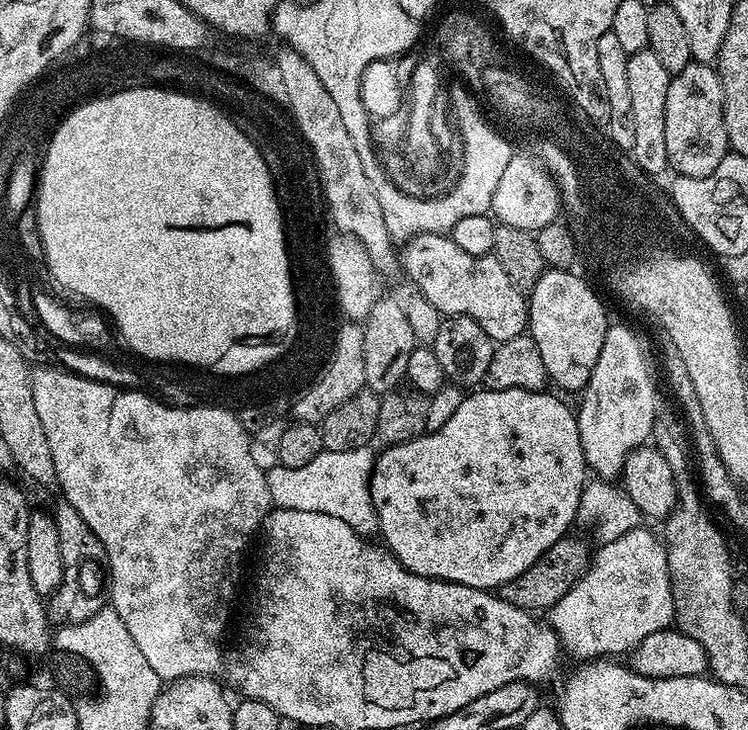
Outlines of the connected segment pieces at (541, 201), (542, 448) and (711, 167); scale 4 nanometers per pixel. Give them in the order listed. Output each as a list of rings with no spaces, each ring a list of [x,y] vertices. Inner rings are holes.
[[[512,154],[494,189],[490,212],[505,229],[535,234],[548,224],[557,223],[559,216],[556,215],[561,215],[559,186],[555,184],[555,178],[533,156]]]
[[[476,390],[473,394],[465,395],[462,406],[454,410],[450,422],[446,422],[440,428],[425,431],[422,436],[415,436],[413,440],[407,440],[401,444],[387,445],[384,453],[375,457],[372,466],[372,501],[376,507],[376,517],[380,523],[379,535],[384,535],[383,543],[389,552],[402,562],[402,566],[414,574],[446,580],[485,590],[498,590],[506,582],[526,574],[542,554],[546,554],[551,548],[565,536],[576,524],[576,511],[579,499],[582,498],[583,488],[586,483],[586,465],[584,451],[580,441],[580,431],[576,421],[576,412],[568,409],[556,396],[551,396],[548,390],[531,392],[530,390]]]
[[[688,64],[686,70],[673,75],[670,90],[666,90],[668,167],[676,176],[706,178],[718,170],[718,162],[729,152],[720,75],[712,64]]]

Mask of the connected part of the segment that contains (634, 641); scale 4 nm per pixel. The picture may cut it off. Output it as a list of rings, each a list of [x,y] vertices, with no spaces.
[[[641,526],[637,528],[629,528],[621,531],[617,540],[612,540],[609,544],[604,544],[600,549],[595,549],[594,555],[591,557],[588,569],[581,574],[578,582],[574,582],[574,586],[570,586],[570,590],[566,594],[562,594],[562,598],[558,598],[558,602],[553,608],[547,609],[546,623],[549,628],[555,632],[556,637],[561,642],[563,651],[568,652],[572,656],[577,656],[577,661],[592,662],[597,658],[620,658],[620,655],[631,653],[632,649],[636,648],[644,638],[650,638],[650,634],[660,632],[664,628],[673,627],[676,619],[676,599],[672,593],[672,575],[668,569],[668,550],[662,543],[661,537],[656,536],[652,532],[647,532],[647,527]]]

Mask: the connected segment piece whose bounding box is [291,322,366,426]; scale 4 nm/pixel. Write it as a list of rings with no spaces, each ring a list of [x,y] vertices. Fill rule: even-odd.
[[[344,322],[341,328],[335,329],[330,355],[327,357],[322,371],[295,397],[294,403],[291,405],[292,412],[296,415],[293,417],[299,423],[319,426],[326,418],[326,414],[330,414],[330,410],[338,410],[338,406],[342,406],[342,402],[354,398],[354,394],[365,391],[366,362],[362,355],[363,337],[363,327],[356,322]]]

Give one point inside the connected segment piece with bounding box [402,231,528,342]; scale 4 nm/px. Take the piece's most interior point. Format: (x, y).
(458, 284)

